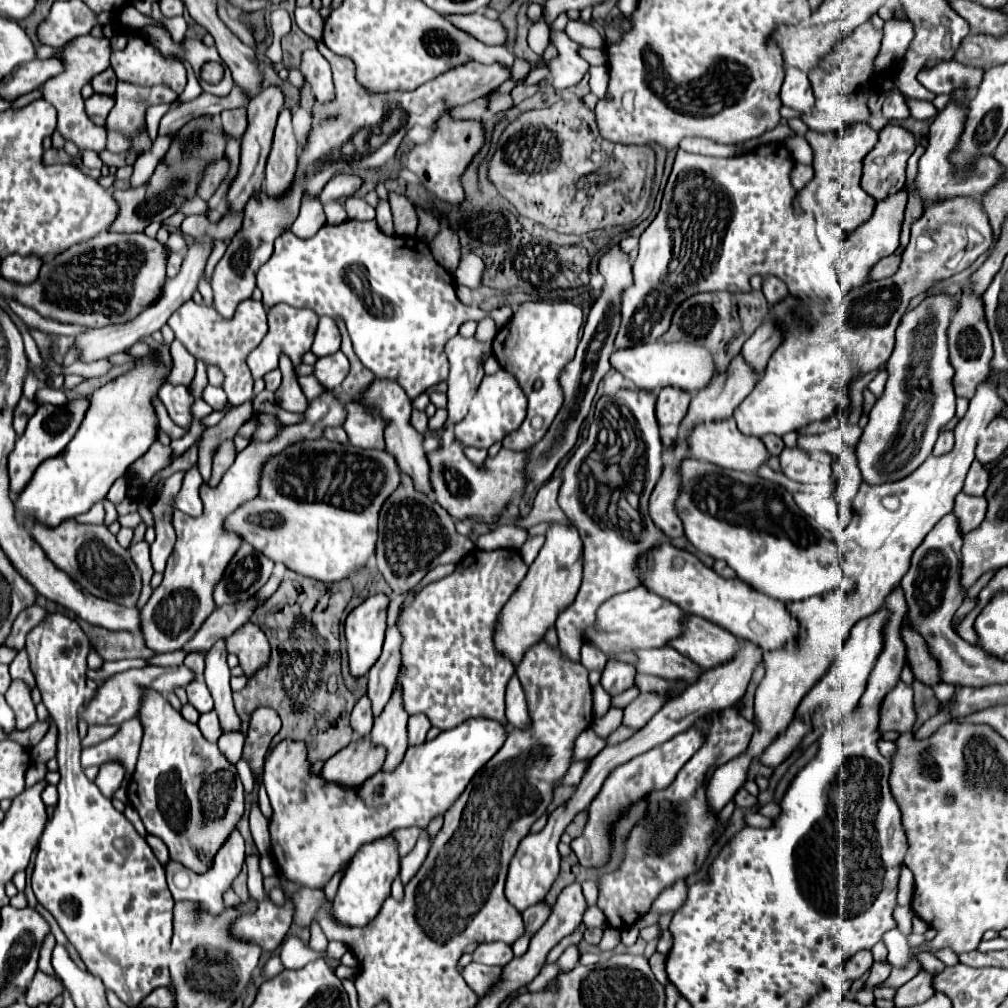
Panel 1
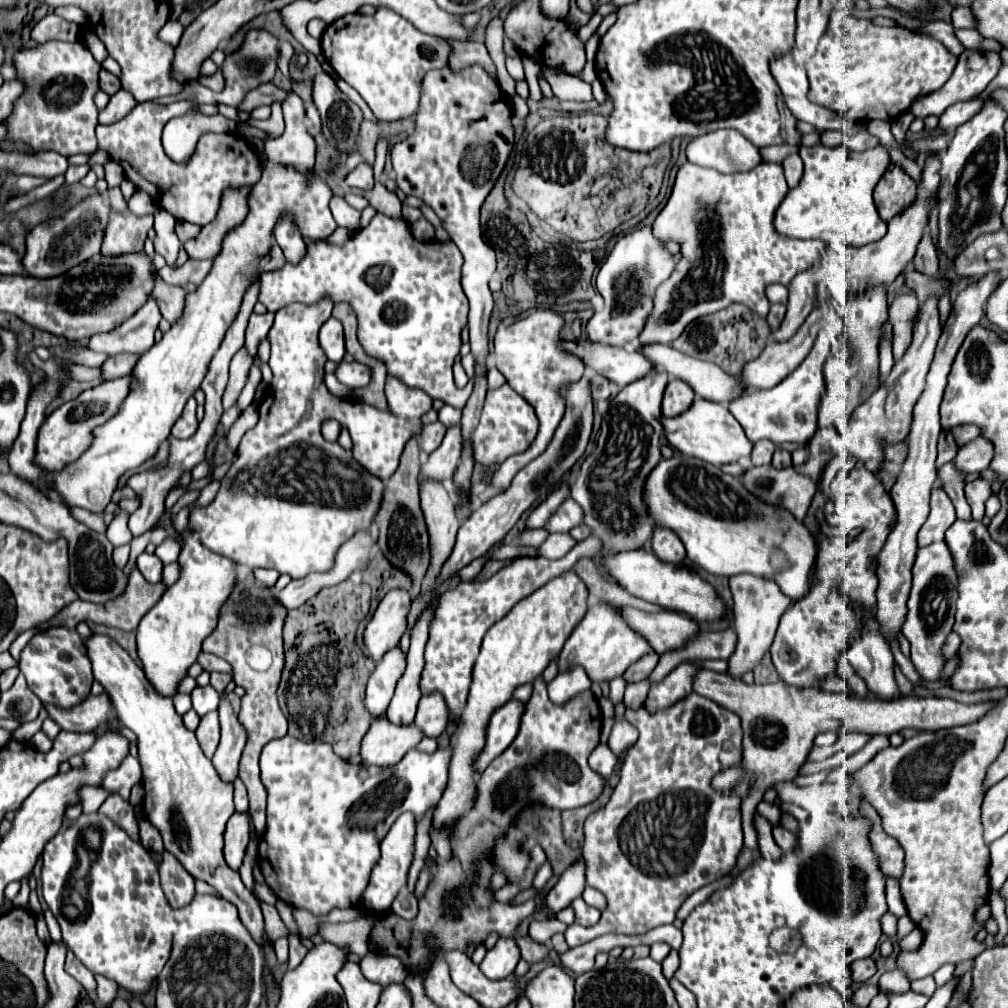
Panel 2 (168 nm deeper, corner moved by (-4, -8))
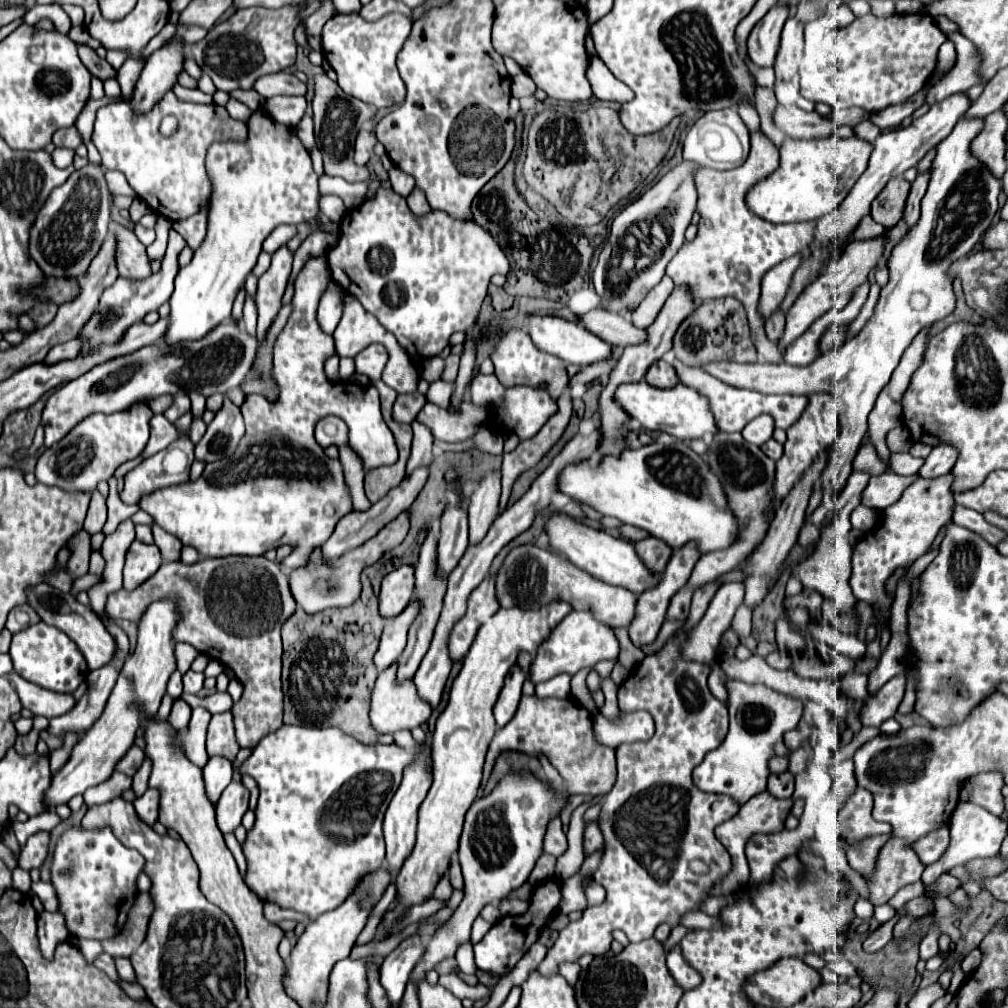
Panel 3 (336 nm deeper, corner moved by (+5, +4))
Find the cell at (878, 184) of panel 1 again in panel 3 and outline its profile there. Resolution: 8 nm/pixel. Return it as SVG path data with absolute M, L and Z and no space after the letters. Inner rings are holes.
M892 179L884 187L884 191L872 203L872 219L886 229L892 229L904 213L904 203L910 191L910 183L906 179Z

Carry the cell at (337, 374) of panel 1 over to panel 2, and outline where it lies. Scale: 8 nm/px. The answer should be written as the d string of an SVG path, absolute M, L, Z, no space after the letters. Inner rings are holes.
M341 361L339 367L337 367L337 371L335 371L335 377L339 379L341 385L347 385L347 387L351 387L351 389L357 389L357 387L365 387L365 385L369 383L371 373L369 373L369 369L367 369L365 365L361 365L361 363Z

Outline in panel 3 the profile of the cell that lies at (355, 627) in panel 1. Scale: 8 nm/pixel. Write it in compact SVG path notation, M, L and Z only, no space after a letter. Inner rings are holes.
M402 565L388 573L380 589L380 615L394 617L410 603L414 591L414 565Z

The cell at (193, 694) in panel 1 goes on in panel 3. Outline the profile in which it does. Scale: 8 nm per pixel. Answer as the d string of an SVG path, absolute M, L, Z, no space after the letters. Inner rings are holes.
M188 671L184 675L184 693L192 693L196 695L200 689L202 689L202 683L204 683L204 673L196 673L196 671Z

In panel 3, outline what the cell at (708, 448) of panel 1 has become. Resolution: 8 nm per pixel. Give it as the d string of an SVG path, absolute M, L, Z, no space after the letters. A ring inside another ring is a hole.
M646 381L624 383L616 389L616 403L620 403L620 407L624 407L624 411L628 411L630 415L629 431L639 432L639 427L650 431L664 431L680 441L702 437L706 431L718 433L714 417L708 409L708 399L704 399L702 395L698 395L698 391L692 391L682 383L670 389L658 389L648 385Z

